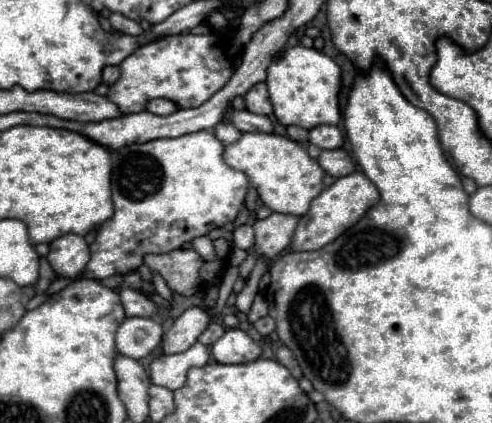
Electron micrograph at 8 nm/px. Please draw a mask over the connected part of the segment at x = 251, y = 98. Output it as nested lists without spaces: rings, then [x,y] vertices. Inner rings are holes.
[[[256,84],[246,96],[244,96],[244,102],[246,102],[246,110],[254,112],[254,114],[272,114],[272,102],[268,100],[268,90],[266,90],[266,84]]]

